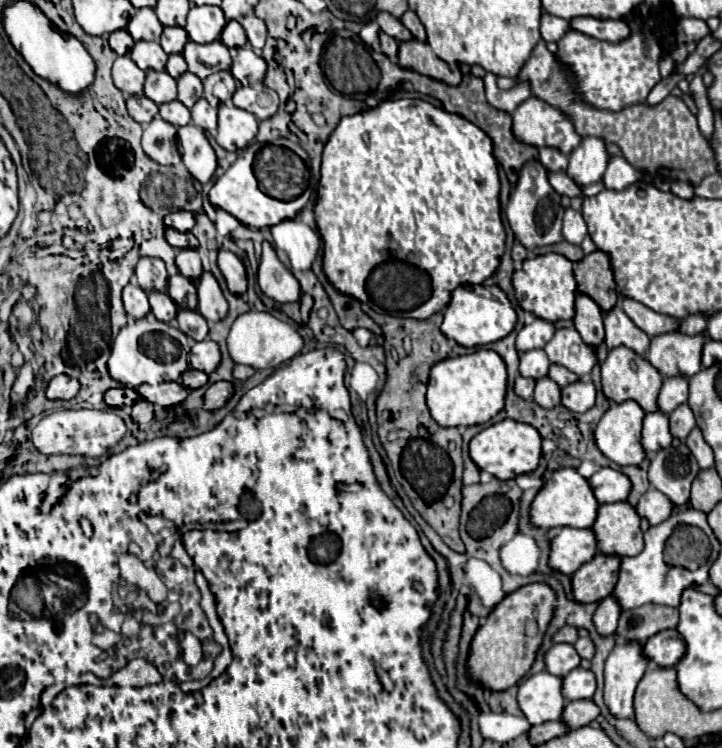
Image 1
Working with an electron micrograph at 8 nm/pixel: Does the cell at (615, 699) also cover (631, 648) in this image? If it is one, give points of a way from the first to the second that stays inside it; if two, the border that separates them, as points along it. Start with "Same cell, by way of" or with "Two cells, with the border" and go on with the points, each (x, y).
Same cell, by way of (616, 689)

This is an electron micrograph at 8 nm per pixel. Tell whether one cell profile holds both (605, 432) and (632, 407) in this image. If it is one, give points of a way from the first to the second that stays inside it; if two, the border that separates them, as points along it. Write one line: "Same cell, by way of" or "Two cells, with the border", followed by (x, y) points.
Same cell, by way of (611, 416)

